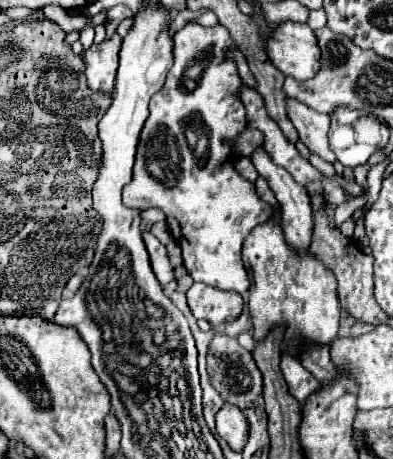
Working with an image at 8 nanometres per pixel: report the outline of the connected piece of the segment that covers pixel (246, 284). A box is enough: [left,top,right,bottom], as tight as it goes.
[122,22,272,294]

